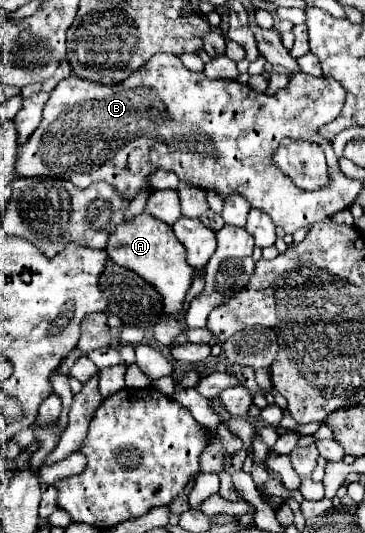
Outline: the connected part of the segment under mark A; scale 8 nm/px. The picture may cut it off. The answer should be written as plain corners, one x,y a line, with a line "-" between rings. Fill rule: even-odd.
141,213
131,223
121,223
111,233
105,251
107,251
109,259
113,259
121,267
135,271
139,277
149,281
149,285
153,285
161,293
163,317
173,317
173,319
161,319
153,327
153,331
155,331
155,339
159,345
173,347
177,335
181,333
179,315
181,315
181,309
185,303
185,295
191,289
195,269
189,267
189,263
185,261
185,247
177,241
171,227
157,221
155,217
151,217
147,213

